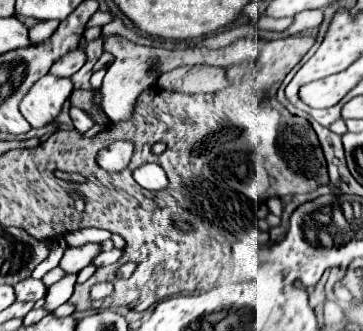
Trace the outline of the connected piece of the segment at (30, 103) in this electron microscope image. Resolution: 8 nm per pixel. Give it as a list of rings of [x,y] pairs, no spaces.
[[[46,74],[22,98],[20,112],[32,128],[42,128],[58,116],[64,100],[72,90],[74,86],[70,78],[56,78]]]

